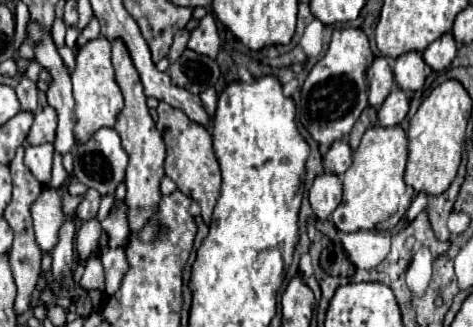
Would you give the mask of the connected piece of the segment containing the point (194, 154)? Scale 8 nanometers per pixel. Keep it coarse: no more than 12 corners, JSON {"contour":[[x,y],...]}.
{"contour":[[159,103],[165,175],[209,225],[221,189],[211,133]]}

